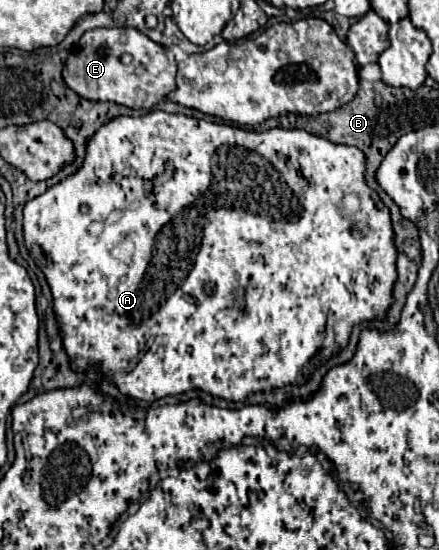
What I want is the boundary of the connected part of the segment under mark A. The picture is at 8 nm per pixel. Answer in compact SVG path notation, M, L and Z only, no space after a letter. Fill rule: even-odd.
M152 110L142 116L112 118L112 122L106 122L92 134L92 138L88 138L82 166L66 180L50 186L44 194L28 200L24 206L24 240L40 246L42 256L48 262L42 272L52 290L52 308L66 354L84 358L96 372L116 384L120 394L146 402L188 390L202 390L214 398L240 402L254 392L270 392L286 384L304 384L314 368L322 366L320 360L324 348L330 348L330 352L336 354L348 344L356 324L384 320L388 308L394 304L396 244L392 242L392 220L390 214L384 212L384 208L378 208L372 200L372 188L364 182L364 170L366 158L360 148L334 144L326 138L308 134L306 130L272 128L268 132L252 132L184 114L166 114L162 110ZM352 192L358 196L358 208L346 210L342 200ZM220 204L226 212L208 212L208 208L220 208ZM376 218L386 220L386 224L374 224ZM92 224L100 224L100 232L94 232Z

